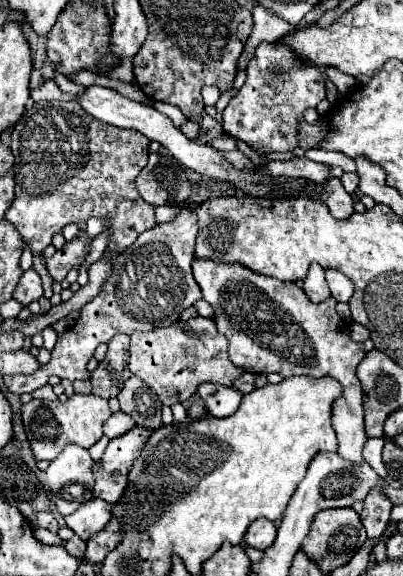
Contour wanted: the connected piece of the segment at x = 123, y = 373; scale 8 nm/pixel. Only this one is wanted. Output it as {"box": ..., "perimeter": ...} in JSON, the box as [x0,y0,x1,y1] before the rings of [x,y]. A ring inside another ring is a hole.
{"box":[92,334,132,398],"perimeter":[[[118,334],[112,338],[108,344],[108,352],[104,360],[98,364],[98,368],[92,372],[92,394],[102,396],[102,398],[112,398],[116,396],[124,382],[132,376],[128,370],[128,344],[130,336]]]}

